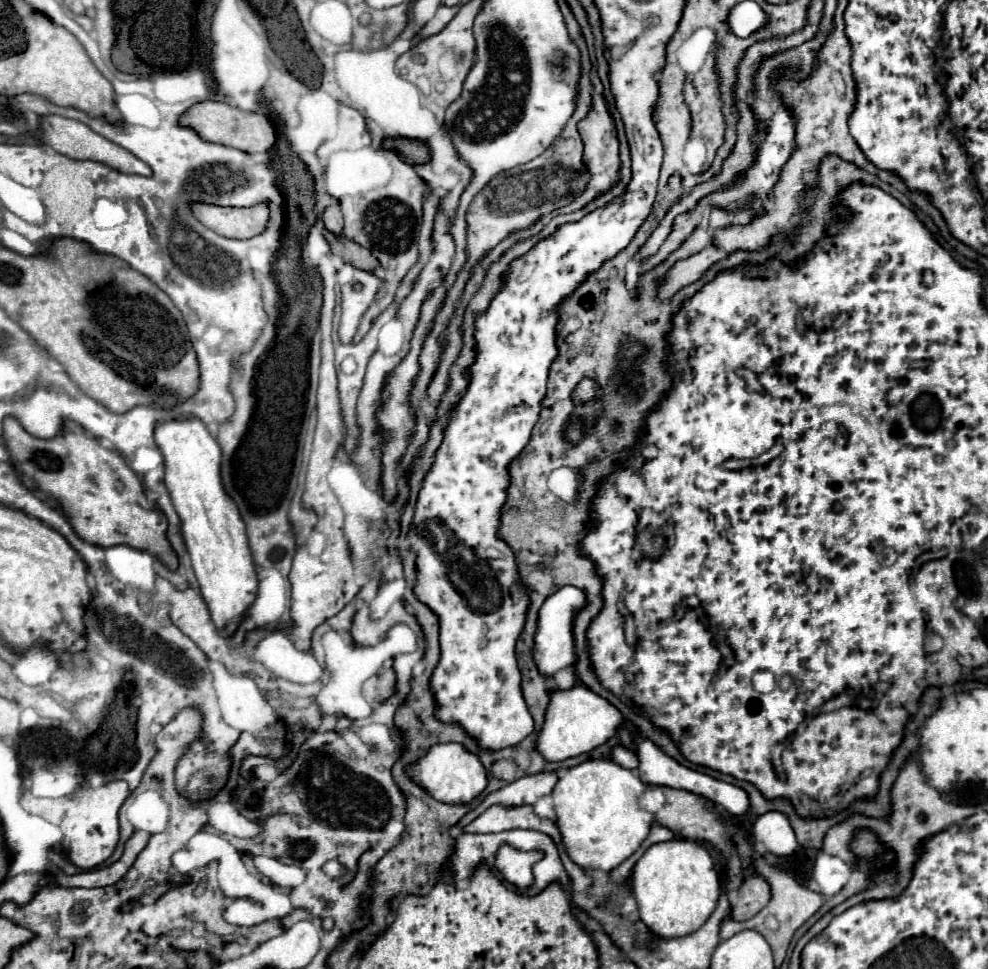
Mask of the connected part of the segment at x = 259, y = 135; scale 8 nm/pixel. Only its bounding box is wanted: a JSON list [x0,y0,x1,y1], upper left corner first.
[183,102,275,152]

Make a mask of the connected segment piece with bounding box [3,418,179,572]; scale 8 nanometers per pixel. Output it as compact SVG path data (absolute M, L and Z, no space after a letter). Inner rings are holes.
M15 418L5 420L3 432L17 470L35 480L45 494L61 502L63 514L85 542L103 548L127 544L147 550L161 558L171 572L177 570L179 560L167 540L167 518L147 500L143 482L121 454L107 450L95 438L89 438L81 426L69 420L63 424L61 434L51 440L33 438Z

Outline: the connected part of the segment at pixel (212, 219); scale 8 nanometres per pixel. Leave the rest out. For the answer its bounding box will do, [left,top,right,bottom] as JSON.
[191,202,269,238]

